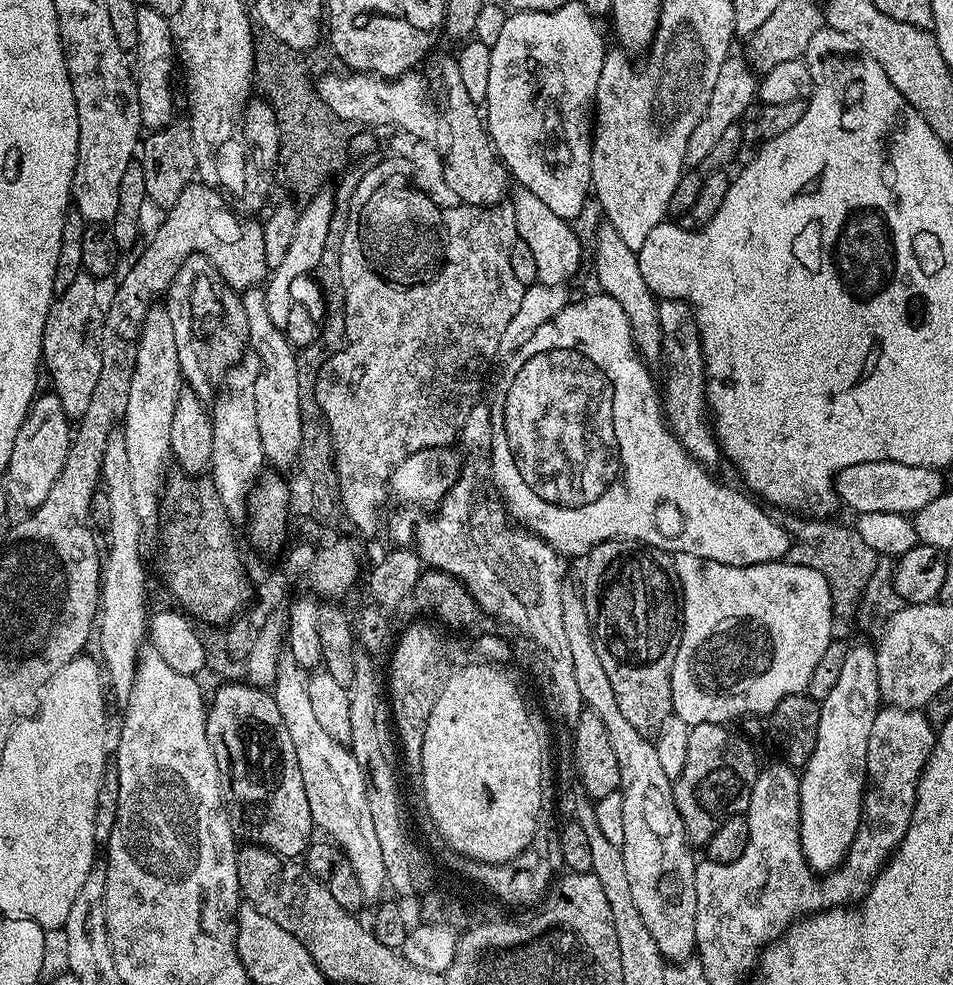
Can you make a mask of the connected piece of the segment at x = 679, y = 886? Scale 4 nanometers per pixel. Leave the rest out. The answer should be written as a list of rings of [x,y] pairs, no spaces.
[[[571,586],[565,587],[562,594],[562,630],[566,630],[570,658],[574,658],[574,680],[578,682],[581,701],[587,711],[602,718],[612,753],[618,758],[618,791],[622,796],[623,819],[623,839],[619,849],[622,862],[626,862],[626,878],[630,881],[634,906],[638,906],[638,914],[642,914],[642,922],[646,930],[650,930],[652,943],[665,961],[687,960],[696,946],[694,878],[698,856],[692,853],[694,848],[672,793],[674,781],[658,763],[655,743],[645,733],[630,726],[622,710],[618,710],[618,698],[614,698],[610,678],[606,678],[606,669],[602,667],[596,643],[592,640],[592,624],[588,620],[584,597]]]

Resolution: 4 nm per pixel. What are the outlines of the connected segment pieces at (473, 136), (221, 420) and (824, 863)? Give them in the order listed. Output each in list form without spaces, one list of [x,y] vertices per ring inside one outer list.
[[[436,55],[427,57],[422,72],[428,77],[446,132],[448,128],[448,149],[445,147],[442,152],[445,183],[454,190],[461,205],[472,208],[499,205],[503,201],[500,199],[509,195],[510,173],[498,159],[496,149],[492,147],[492,137],[488,135],[485,121],[482,119],[481,105],[472,101],[462,83],[462,73],[458,70],[456,56]]]
[[[253,352],[245,353],[239,364],[229,369],[224,380],[229,394],[222,395],[210,412],[214,430],[210,479],[227,516],[234,524],[240,524],[240,521],[243,523],[247,519],[247,498],[263,471],[262,466],[266,464],[258,432],[257,403],[253,396],[259,369],[258,356]]]
[[[849,647],[842,662],[842,674],[838,677],[838,686],[826,694],[820,704],[818,734],[814,754],[804,764],[800,777],[800,849],[804,861],[813,873],[828,872],[845,863],[850,846],[856,837],[860,825],[860,816],[864,812],[864,789],[868,783],[868,743],[874,726],[874,718],[882,707],[880,687],[878,686],[878,662],[875,647]]]

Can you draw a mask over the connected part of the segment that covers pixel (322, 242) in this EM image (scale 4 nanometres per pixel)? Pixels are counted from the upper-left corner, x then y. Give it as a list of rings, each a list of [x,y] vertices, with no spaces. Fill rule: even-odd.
[[[322,192],[313,196],[301,209],[298,224],[294,228],[294,235],[291,238],[289,249],[286,250],[283,262],[272,270],[271,276],[264,286],[266,310],[269,311],[270,320],[274,326],[284,329],[286,320],[290,316],[290,310],[295,304],[292,296],[290,296],[291,283],[299,276],[311,275],[314,271],[317,271],[325,259],[326,255],[324,254],[330,236],[333,208],[333,198],[326,195],[326,192]]]

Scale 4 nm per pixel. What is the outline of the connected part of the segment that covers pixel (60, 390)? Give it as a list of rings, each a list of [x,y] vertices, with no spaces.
[[[81,270],[78,278],[74,278],[74,282],[70,282],[70,286],[53,299],[42,338],[42,364],[45,369],[48,367],[48,376],[52,379],[51,391],[62,402],[62,410],[72,422],[79,422],[82,414],[86,414],[102,370],[100,339],[104,308],[96,293],[96,284],[97,277]]]

